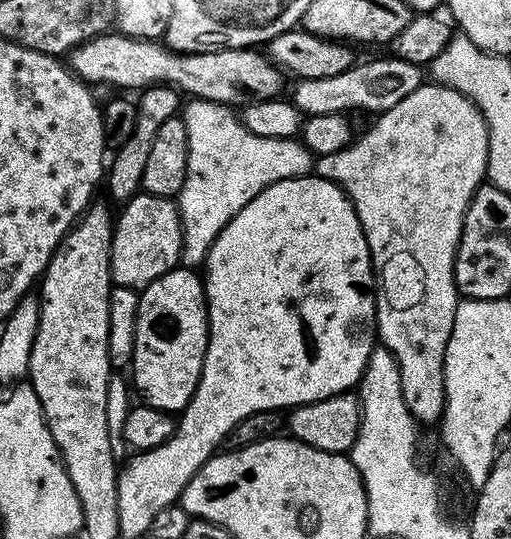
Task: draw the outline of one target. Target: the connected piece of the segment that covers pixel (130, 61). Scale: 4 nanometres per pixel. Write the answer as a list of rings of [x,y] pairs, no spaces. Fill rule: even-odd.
[[[113,30],[83,42],[67,56],[73,75],[90,86],[110,84],[117,90],[150,86],[176,88],[178,93],[216,104],[244,106],[260,100],[276,100],[282,95],[286,77],[268,55],[253,48],[220,48],[218,52],[174,52],[156,40],[137,40]]]

